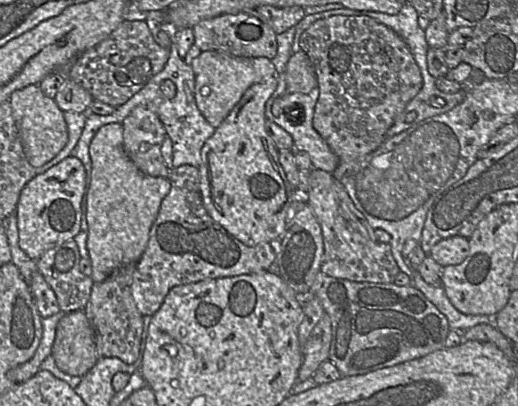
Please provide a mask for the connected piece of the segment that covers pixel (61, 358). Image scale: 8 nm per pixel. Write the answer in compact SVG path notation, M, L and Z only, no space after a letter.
M83 310L65 313L52 347L57 367L72 376L84 376L99 360L93 327Z

